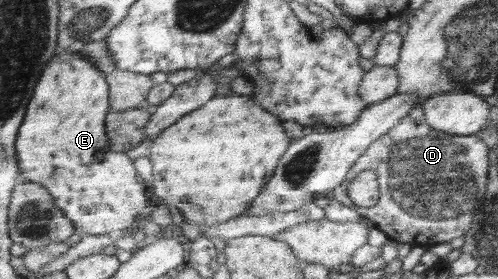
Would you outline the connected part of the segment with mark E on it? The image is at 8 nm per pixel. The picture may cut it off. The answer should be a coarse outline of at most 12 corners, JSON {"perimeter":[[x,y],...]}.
{"perimeter":[[76,47],[42,73],[16,144],[82,235],[149,204],[110,149],[106,74]]}

